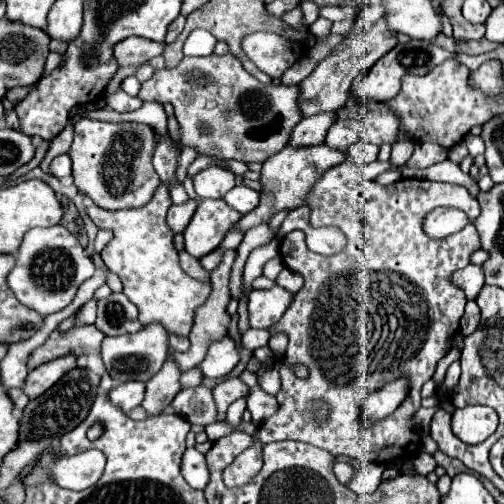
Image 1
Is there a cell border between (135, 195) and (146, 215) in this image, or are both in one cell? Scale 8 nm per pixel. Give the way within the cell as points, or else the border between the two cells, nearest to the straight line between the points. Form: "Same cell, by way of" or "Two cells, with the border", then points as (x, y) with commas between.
Two cells, with the border (101, 208), (107, 210), (140, 208), (141, 206), (148, 204), (152, 200), (153, 194), (157, 191), (157, 188), (162, 183)

